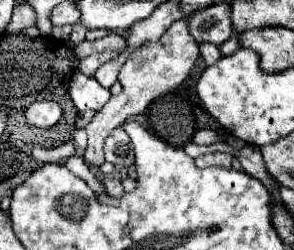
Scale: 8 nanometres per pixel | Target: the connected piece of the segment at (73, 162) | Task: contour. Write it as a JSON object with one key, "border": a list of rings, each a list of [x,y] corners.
{"border":[[[81,155],[69,157],[63,165],[65,165],[71,173],[75,173],[75,175],[79,175],[83,181],[87,181],[87,185],[91,185],[91,189],[93,189],[95,193],[103,193],[103,191],[105,191],[105,187],[103,187],[103,185],[97,181],[97,177],[89,171],[89,167],[85,165],[85,161],[83,161]]]}

